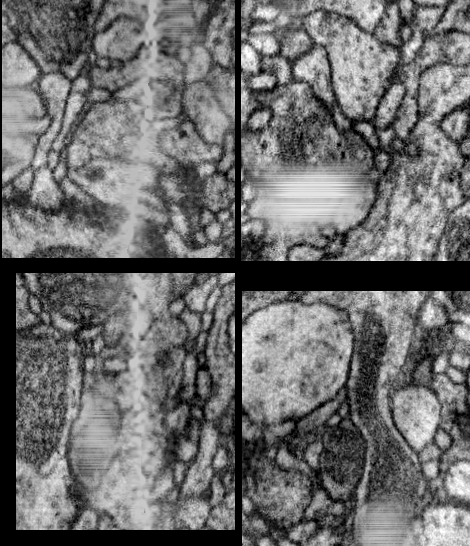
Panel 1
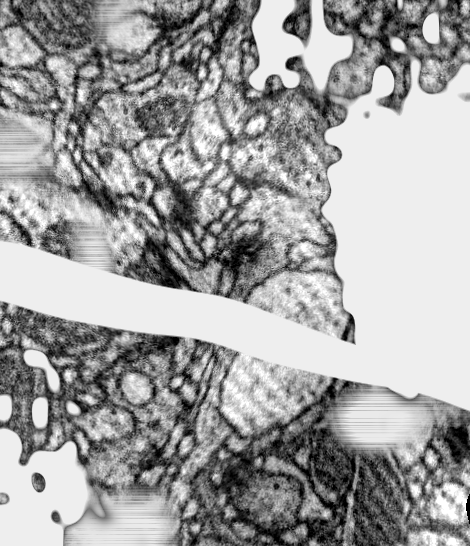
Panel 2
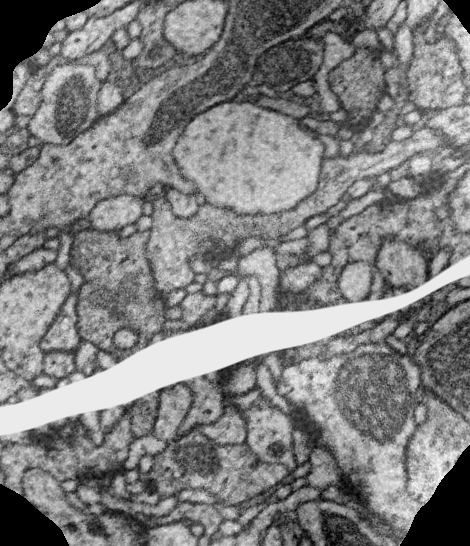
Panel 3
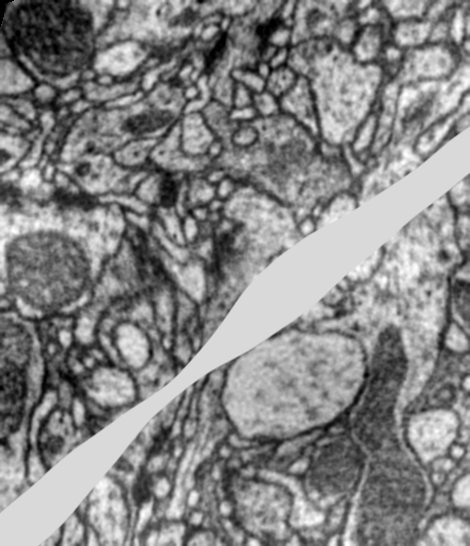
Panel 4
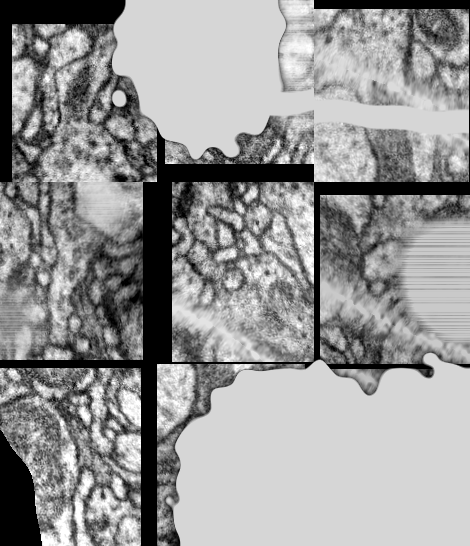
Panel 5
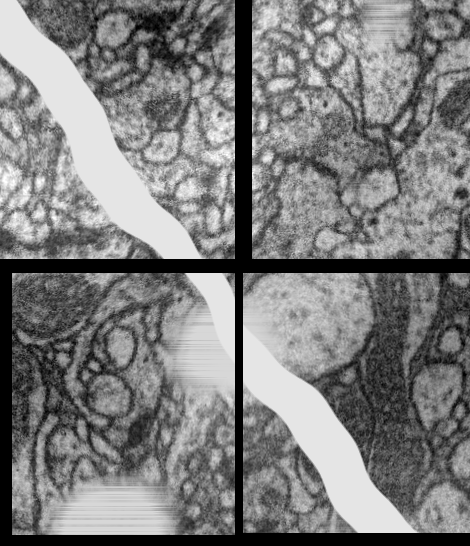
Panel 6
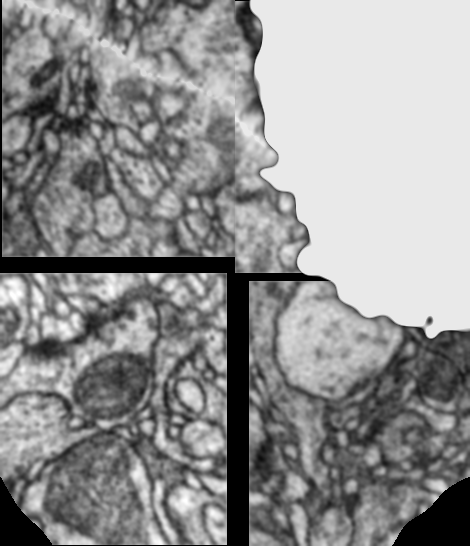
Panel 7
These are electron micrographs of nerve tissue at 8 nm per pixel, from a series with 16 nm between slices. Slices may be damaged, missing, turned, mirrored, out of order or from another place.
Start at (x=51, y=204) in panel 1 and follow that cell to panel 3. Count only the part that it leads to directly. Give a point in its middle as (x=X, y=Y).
(x=326, y=471)

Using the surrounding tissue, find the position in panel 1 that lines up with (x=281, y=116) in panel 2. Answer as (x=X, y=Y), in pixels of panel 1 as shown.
(x=285, y=113)

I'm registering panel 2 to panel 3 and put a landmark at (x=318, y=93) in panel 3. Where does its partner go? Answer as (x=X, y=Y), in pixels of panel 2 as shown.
(x=290, y=462)

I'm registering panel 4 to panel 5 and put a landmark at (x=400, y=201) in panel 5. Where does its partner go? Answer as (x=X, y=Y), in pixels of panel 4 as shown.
(x=146, y=5)

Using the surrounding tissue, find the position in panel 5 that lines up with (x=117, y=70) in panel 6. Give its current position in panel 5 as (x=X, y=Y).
(x=386, y=301)

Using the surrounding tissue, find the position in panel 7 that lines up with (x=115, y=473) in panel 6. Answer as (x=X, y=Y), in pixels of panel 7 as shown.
(x=268, y=513)

